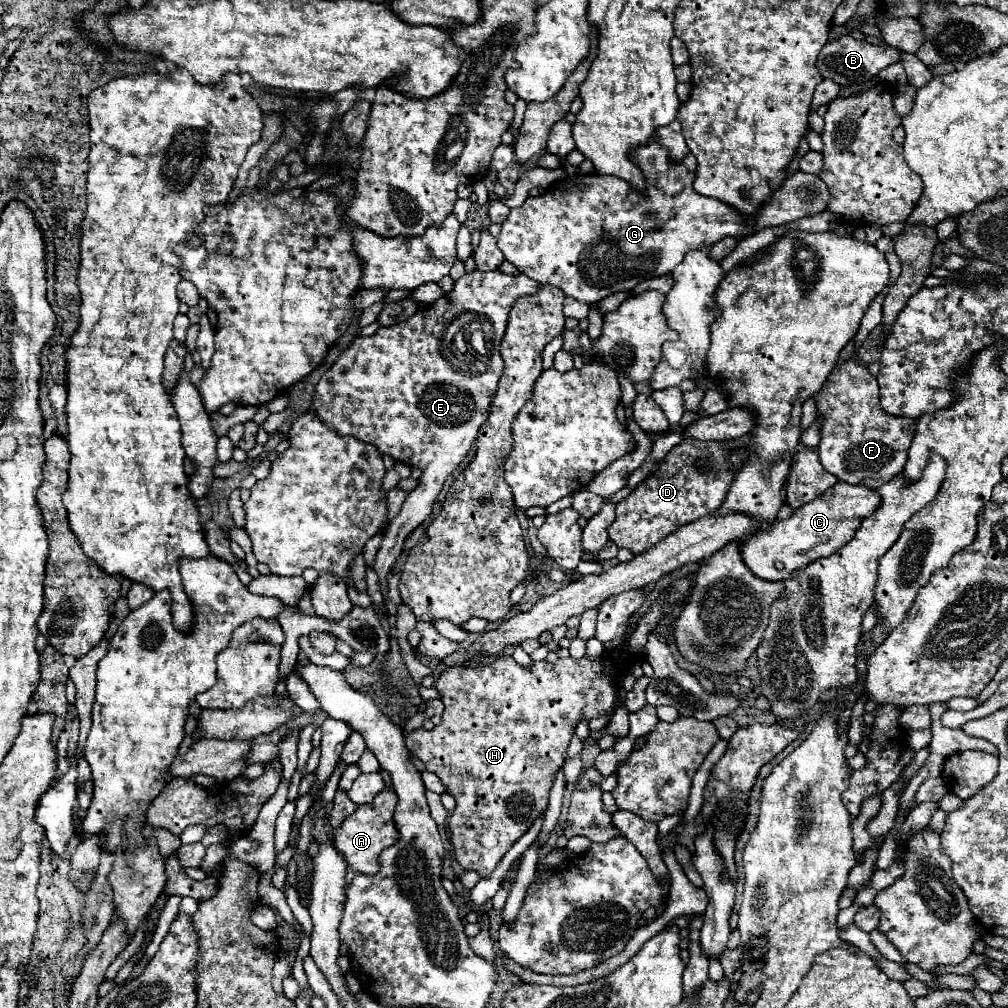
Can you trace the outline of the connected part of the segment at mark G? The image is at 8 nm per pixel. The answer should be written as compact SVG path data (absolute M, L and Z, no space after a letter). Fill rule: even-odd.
M675 120L663 128L657 128L651 140L643 146L631 150L631 160L641 168L645 176L645 190L637 192L629 182L615 176L597 176L597 174L579 174L555 182L543 194L527 198L521 208L513 208L503 222L499 236L499 248L503 256L529 278L561 288L567 296L573 296L579 302L595 304L601 298L615 292L631 292L639 282L655 276L669 274L677 264L683 262L685 254L691 250L713 246L725 236L745 238L761 228L779 226L795 222L803 216L813 216L825 210L827 206L827 186L815 174L795 172L785 180L785 184L771 196L767 204L761 206L757 214L757 224L753 228L745 226L743 216L735 208L715 200L705 198L693 190L695 172L689 172L683 166L683 158L689 154L685 138L681 134L681 124Z

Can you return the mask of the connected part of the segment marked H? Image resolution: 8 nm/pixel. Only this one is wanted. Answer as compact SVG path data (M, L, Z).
M613 652L611 662L617 666L611 676L601 672L601 660L557 660L549 664L545 660L533 662L527 670L511 656L497 656L489 664L479 666L449 666L435 680L435 690L445 706L443 722L433 730L417 728L405 736L405 746L411 756L419 758L429 772L437 774L445 790L457 800L457 808L451 814L449 830L455 848L455 860L465 868L487 878L505 852L529 830L529 826L545 814L549 792L555 782L557 770L563 766L565 750L581 718L597 718L609 714L615 702L617 676L629 672L633 660Z

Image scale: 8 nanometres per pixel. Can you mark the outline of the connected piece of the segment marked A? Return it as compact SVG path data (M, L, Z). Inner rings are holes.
M383 788L383 792L379 792L379 796L371 804L359 806L351 816L347 816L347 822L343 822L339 830L335 830L335 848L345 856L347 864L355 872L375 876L375 872L379 872L379 854L399 840L399 832L393 822L395 804L397 804L395 790Z

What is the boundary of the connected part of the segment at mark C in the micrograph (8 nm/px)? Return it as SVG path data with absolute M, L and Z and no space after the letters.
M837 482L825 494L807 502L787 520L777 520L771 528L749 536L741 544L741 556L747 568L763 580L787 580L795 570L809 566L817 558L831 556L843 544L847 544L861 520L871 516L881 506L881 496L863 484Z

